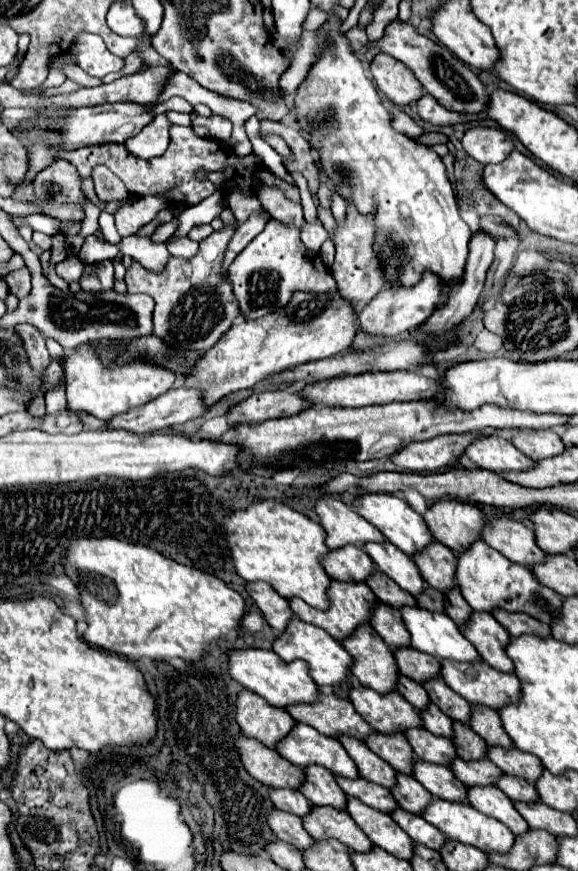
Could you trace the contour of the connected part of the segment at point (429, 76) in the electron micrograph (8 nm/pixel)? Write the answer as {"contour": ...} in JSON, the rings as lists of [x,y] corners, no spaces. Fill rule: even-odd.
{"contour":[[[394,19],[384,29],[384,37],[380,41],[368,41],[368,49],[380,49],[386,55],[392,55],[394,59],[402,61],[422,83],[424,91],[432,95],[442,107],[458,111],[458,113],[480,113],[488,103],[488,91],[472,73],[472,69],[462,63],[448,47],[420,35],[412,23],[402,23],[400,19]]]}

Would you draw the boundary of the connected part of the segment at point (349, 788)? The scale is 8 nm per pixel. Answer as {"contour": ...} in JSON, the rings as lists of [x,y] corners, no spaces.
{"contour":[[[336,777],[336,781],[344,789],[346,795],[360,799],[362,803],[366,803],[372,809],[378,809],[382,813],[394,813],[396,809],[400,809],[396,805],[396,799],[392,797],[390,789],[374,785],[374,783],[366,781],[366,779],[344,779],[344,777]]]}

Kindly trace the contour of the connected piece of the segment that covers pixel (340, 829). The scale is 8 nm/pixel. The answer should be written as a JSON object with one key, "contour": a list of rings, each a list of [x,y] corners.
{"contour":[[[312,807],[310,815],[304,819],[304,829],[312,833],[316,841],[324,839],[338,839],[348,849],[356,853],[372,851],[372,843],[364,837],[364,831],[348,817],[346,811],[338,811],[332,807]]]}

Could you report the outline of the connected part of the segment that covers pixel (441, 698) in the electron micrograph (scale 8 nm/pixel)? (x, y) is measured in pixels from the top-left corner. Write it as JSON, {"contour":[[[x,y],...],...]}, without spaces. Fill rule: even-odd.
{"contour":[[[432,679],[424,683],[424,689],[430,695],[430,701],[434,705],[438,705],[450,719],[454,721],[464,721],[466,725],[470,725],[470,717],[472,717],[472,705],[462,699],[458,693],[454,693],[444,679]]]}

